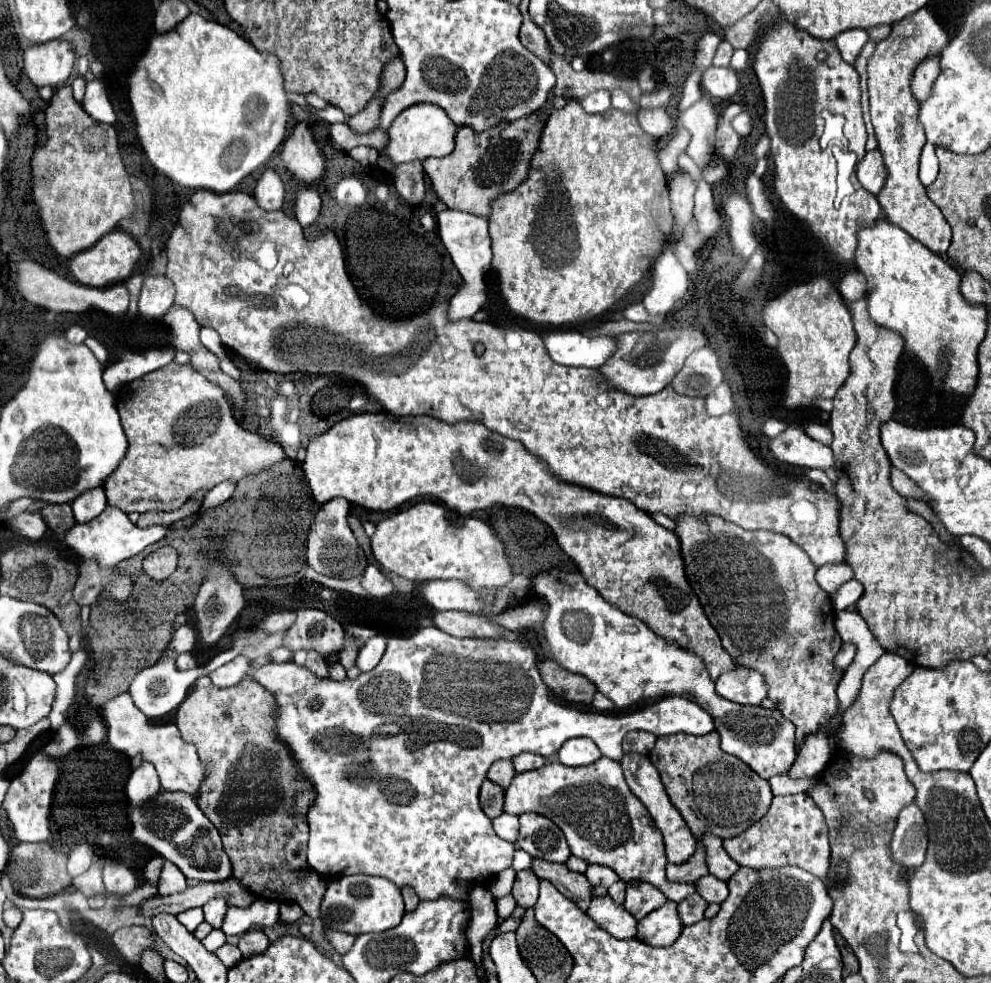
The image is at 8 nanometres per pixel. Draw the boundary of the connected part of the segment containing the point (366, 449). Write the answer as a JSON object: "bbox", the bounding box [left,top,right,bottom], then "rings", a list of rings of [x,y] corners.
{"bbox":[302,412,736,680],"rings":[[[380,412],[354,414],[338,422],[326,434],[314,438],[306,452],[302,464],[304,476],[312,488],[314,500],[320,504],[340,496],[368,510],[392,510],[416,496],[434,496],[462,516],[470,515],[472,510],[495,506],[518,507],[532,512],[552,528],[560,548],[576,562],[586,582],[596,588],[606,602],[614,604],[628,616],[642,620],[662,640],[678,644],[702,658],[712,680],[718,680],[726,670],[734,670],[736,664],[722,648],[718,632],[710,626],[696,594],[686,582],[678,536],[658,526],[646,512],[634,508],[634,504],[624,498],[612,498],[556,480],[538,458],[524,450],[520,442],[504,438],[488,430],[484,424],[446,424],[430,416],[394,416],[390,412]]]}

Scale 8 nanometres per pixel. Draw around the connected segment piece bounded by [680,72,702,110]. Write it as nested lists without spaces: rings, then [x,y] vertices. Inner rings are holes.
[[[692,72],[688,76],[688,80],[684,82],[684,92],[682,92],[682,100],[680,100],[680,110],[688,108],[692,102],[696,102],[702,94],[698,90],[698,84],[700,84],[700,74],[698,72]]]

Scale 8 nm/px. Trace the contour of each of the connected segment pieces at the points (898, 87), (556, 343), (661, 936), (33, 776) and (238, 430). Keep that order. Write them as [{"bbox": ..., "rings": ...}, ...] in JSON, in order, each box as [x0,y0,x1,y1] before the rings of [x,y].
[{"bbox":[868,6,952,254],"rings":[[[924,6],[922,10],[918,10],[918,14],[912,14],[910,18],[904,18],[902,22],[894,24],[892,32],[882,42],[878,42],[876,52],[872,54],[872,58],[868,62],[870,116],[872,116],[872,124],[874,124],[876,138],[878,138],[878,150],[882,152],[882,158],[884,158],[884,164],[888,170],[886,186],[880,190],[880,194],[876,198],[878,198],[880,206],[884,208],[888,222],[896,224],[898,228],[908,232],[912,238],[916,238],[918,242],[922,242],[926,248],[930,248],[936,254],[948,250],[950,240],[952,240],[952,230],[950,230],[950,224],[946,222],[946,218],[942,216],[942,212],[938,210],[938,206],[932,204],[932,200],[926,196],[926,188],[918,178],[918,156],[920,156],[922,144],[926,142],[926,134],[922,134],[922,126],[918,126],[918,106],[920,104],[914,102],[914,94],[910,94],[910,74],[914,74],[914,70],[918,68],[918,62],[924,62],[926,58],[930,58],[930,54],[940,54],[948,42],[950,42],[948,34],[934,20],[930,10]]]},{"bbox":[542,330,618,368],"rings":[[[554,330],[542,338],[550,358],[562,366],[602,368],[618,350],[618,338],[612,334],[588,338],[576,330]]]},{"bbox":[636,900,684,948],"rings":[[[668,900],[664,906],[650,912],[646,918],[642,918],[638,922],[636,938],[646,942],[648,946],[666,948],[678,940],[682,930],[684,930],[684,926],[678,918],[676,904],[672,900]]]},{"bbox":[2,754,59,842],"rings":[[[36,754],[26,764],[24,772],[12,780],[2,807],[8,812],[18,842],[48,842],[53,838],[53,833],[50,832],[50,813],[58,775],[59,768],[56,760],[44,754]]]},{"bbox":[104,362,286,514],"rings":[[[170,362],[170,366],[154,370],[144,378],[132,380],[124,388],[120,388],[118,414],[122,418],[130,448],[116,472],[104,482],[104,490],[108,504],[126,510],[126,514],[148,510],[178,510],[198,490],[210,490],[224,480],[238,482],[240,478],[256,474],[262,468],[268,468],[286,458],[280,444],[264,440],[260,434],[238,426],[222,388],[208,382],[192,368],[192,364]]]}]

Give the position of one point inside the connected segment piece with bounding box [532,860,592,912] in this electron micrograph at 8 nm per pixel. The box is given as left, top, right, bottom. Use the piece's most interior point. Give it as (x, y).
(575, 886)

